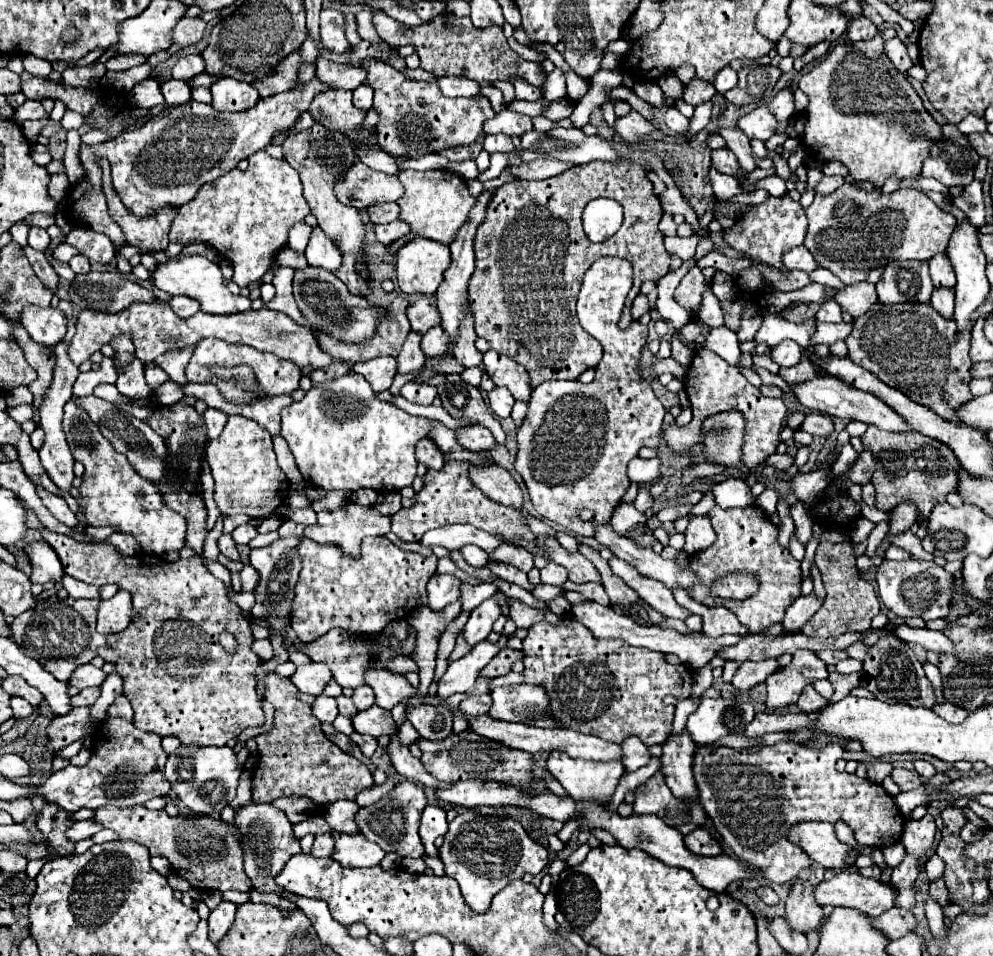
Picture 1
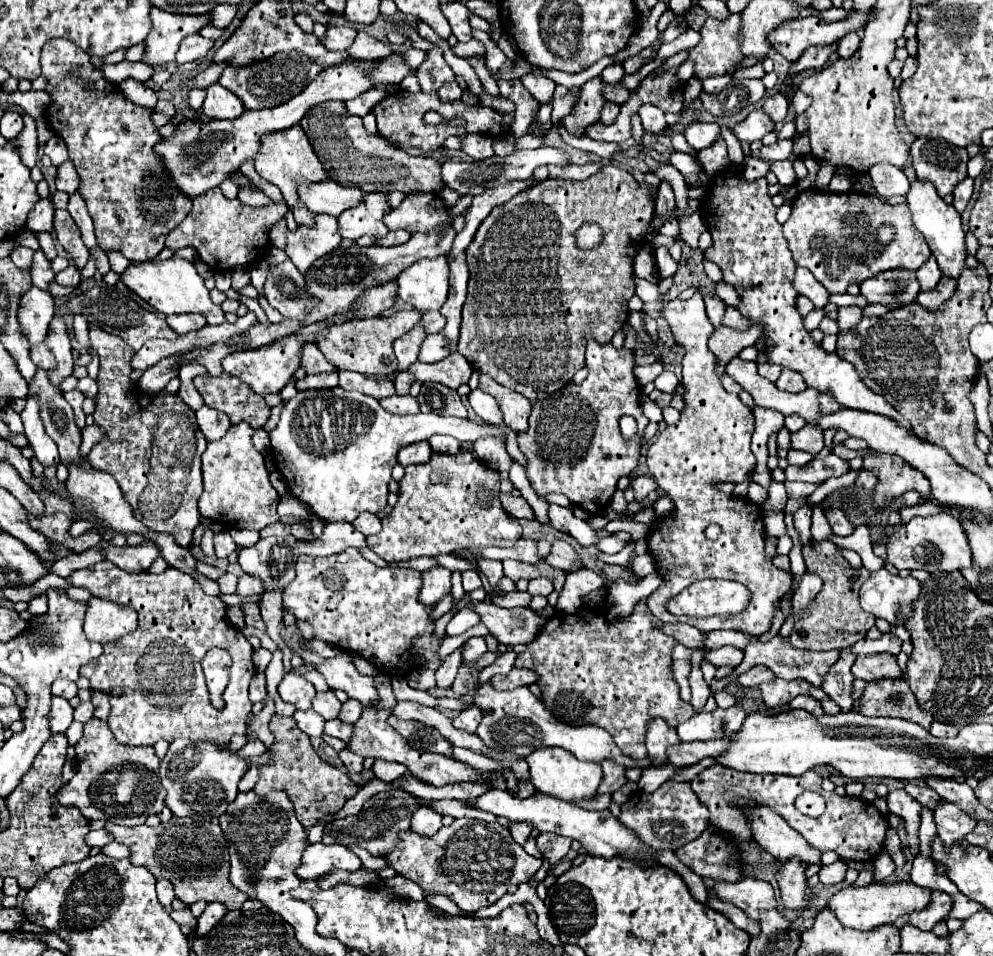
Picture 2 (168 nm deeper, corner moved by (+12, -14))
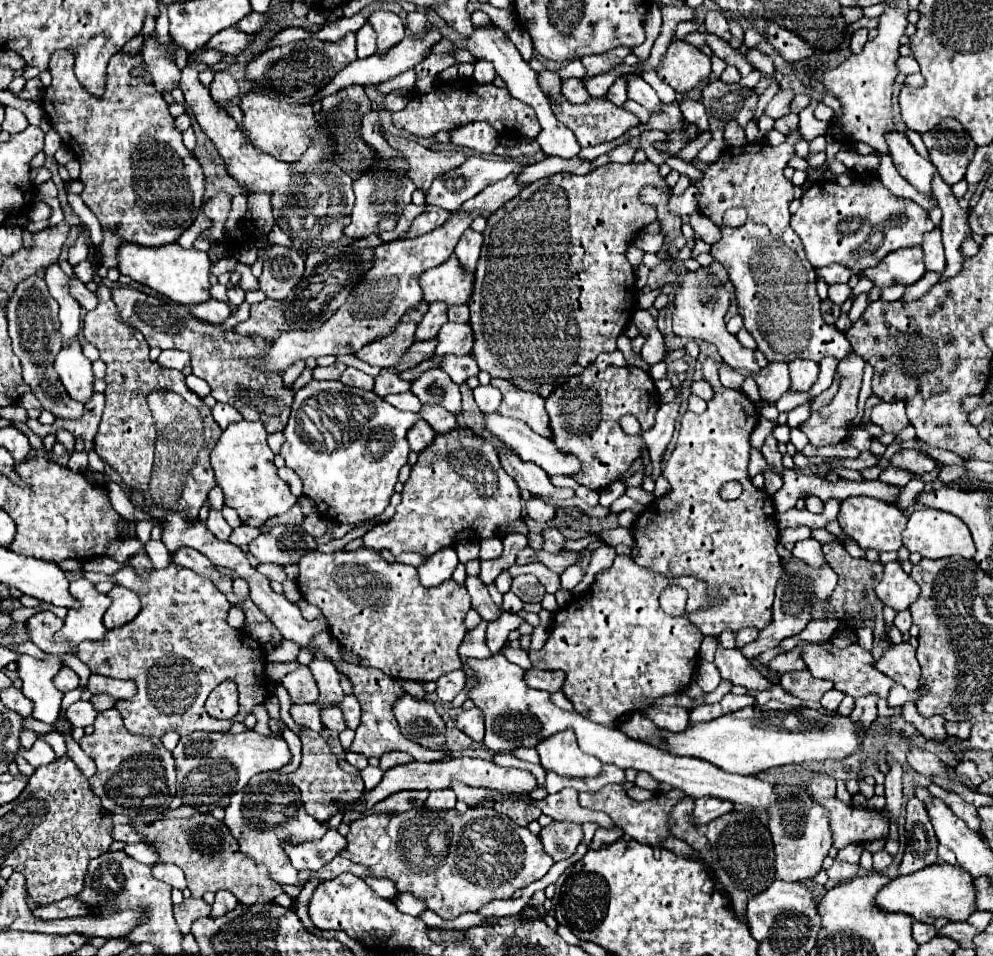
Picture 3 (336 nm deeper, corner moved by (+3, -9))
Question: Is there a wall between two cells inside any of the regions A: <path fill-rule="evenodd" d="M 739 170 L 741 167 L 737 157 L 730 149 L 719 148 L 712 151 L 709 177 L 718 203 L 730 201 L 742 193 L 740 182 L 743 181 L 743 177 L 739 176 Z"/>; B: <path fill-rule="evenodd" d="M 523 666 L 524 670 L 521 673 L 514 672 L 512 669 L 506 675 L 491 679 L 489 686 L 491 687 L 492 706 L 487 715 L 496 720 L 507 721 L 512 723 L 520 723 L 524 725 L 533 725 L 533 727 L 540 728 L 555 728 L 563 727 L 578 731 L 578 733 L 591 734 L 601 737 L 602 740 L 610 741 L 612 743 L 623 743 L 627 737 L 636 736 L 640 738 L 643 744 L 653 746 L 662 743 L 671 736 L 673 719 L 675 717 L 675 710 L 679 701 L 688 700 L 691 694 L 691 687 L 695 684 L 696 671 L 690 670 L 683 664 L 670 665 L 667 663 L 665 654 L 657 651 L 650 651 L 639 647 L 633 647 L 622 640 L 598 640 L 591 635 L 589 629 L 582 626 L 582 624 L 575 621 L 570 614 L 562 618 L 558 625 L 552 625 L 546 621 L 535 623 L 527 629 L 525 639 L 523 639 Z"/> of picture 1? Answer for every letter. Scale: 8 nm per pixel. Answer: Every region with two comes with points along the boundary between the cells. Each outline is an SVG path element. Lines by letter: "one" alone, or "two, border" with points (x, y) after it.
A: two, border (711, 166), (724, 174), (733, 176), (739, 182)
B: two, border (491, 690), (509, 684), (539, 685), (548, 699), (549, 713), (559, 725)

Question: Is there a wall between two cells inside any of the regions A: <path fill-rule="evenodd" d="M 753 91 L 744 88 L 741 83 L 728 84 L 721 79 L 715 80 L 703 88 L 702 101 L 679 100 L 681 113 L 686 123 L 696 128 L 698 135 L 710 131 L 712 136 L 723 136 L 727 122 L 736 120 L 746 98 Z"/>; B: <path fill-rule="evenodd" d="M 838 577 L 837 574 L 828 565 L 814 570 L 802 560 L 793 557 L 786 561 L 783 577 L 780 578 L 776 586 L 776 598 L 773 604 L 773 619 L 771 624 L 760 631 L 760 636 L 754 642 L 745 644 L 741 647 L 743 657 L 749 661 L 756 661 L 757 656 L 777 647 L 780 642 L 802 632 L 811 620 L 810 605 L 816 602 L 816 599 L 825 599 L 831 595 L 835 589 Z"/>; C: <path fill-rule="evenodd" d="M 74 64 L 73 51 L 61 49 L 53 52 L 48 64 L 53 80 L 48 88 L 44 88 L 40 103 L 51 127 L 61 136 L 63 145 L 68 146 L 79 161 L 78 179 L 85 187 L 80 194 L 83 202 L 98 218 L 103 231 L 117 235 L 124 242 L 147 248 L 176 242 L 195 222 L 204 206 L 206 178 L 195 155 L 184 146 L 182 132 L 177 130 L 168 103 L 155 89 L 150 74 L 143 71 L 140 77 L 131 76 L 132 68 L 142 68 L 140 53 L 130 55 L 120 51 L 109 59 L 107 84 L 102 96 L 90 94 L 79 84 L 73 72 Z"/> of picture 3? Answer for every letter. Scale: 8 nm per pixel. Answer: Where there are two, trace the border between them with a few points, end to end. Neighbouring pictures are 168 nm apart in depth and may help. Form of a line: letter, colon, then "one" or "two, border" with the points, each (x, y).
A: two, border (702, 101), (707, 116), (710, 130)
B: one
C: one

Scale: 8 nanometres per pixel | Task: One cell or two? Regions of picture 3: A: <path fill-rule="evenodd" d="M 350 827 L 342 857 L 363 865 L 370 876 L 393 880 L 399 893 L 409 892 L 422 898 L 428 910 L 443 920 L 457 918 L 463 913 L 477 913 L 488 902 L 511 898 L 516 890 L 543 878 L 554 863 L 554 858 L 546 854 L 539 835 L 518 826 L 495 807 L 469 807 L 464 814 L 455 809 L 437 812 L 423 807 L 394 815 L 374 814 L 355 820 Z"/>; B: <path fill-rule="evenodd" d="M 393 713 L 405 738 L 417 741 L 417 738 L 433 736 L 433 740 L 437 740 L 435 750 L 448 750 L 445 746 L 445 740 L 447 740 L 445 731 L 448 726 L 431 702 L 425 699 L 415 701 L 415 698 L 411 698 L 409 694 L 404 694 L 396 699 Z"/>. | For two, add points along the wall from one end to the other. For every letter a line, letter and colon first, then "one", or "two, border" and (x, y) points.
A: one
B: one

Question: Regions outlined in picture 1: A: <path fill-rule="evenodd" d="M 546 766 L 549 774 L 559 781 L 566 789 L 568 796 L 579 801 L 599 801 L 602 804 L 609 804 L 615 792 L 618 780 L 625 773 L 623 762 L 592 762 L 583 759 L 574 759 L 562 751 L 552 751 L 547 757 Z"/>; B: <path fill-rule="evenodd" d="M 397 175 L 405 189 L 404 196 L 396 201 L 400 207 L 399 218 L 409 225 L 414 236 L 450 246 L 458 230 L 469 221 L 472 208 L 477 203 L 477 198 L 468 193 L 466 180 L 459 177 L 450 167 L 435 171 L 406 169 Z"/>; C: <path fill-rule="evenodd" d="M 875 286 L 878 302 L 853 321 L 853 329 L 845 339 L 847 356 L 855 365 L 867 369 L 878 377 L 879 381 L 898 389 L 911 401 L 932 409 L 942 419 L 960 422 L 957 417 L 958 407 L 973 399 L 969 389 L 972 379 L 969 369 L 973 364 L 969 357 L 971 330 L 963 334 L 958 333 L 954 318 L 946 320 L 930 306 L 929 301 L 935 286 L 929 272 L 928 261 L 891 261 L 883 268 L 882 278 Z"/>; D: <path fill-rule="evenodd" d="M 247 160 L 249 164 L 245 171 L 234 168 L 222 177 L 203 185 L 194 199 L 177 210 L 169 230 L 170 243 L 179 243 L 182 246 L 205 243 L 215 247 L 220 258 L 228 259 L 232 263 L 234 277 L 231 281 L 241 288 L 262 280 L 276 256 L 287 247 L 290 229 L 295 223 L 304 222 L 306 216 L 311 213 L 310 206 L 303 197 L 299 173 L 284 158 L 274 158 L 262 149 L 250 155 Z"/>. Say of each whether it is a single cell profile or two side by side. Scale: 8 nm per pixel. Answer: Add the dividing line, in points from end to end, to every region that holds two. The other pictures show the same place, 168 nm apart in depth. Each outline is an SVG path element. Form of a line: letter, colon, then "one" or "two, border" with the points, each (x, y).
A: one
B: one
C: two, border (878, 302), (903, 302), (928, 303)
D: one

